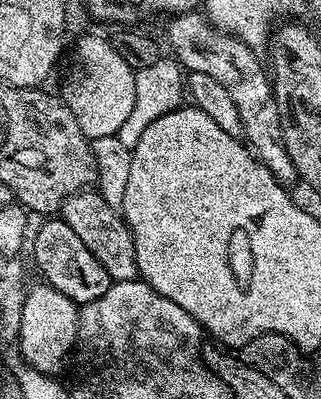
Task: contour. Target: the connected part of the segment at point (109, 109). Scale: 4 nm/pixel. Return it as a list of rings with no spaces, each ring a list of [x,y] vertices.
[[[92,35],[77,39],[80,41],[72,52],[72,65],[64,76],[62,99],[84,135],[96,141],[103,136],[115,137],[122,122],[130,118],[130,110],[134,110],[136,72],[115,50],[111,39]]]

